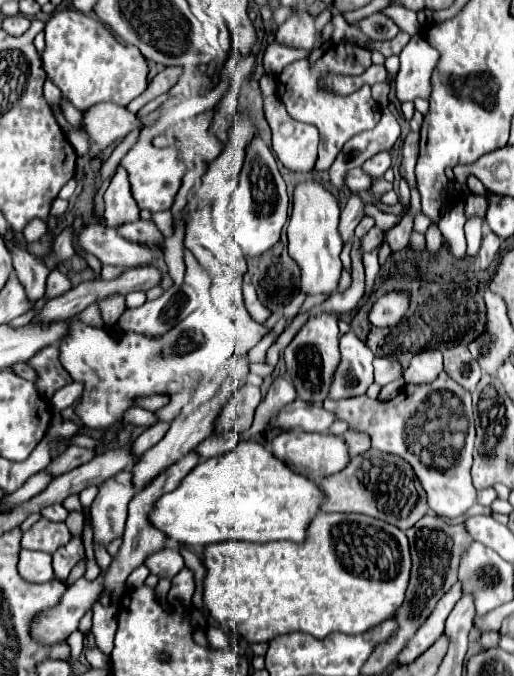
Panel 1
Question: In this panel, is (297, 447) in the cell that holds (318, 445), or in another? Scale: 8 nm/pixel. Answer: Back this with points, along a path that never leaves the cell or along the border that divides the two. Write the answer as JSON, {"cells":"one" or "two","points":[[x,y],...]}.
{"cells":"one","points":[[308,454]]}

